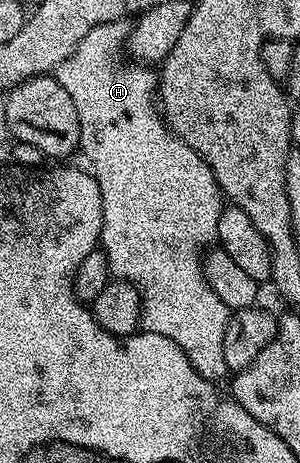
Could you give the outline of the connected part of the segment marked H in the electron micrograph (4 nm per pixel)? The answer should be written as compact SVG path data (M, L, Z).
M125 20L120 22L105 22L101 26L91 28L91 32L87 32L87 36L83 36L79 48L75 48L75 52L69 59L65 61L62 66L57 67L55 77L59 84L63 84L63 88L67 88L67 92L71 96L72 102L75 104L75 112L79 112L79 124L81 125L81 145L79 150L80 153L85 153L85 158L89 161L89 163L87 163L88 169L91 171L94 180L97 181L101 189L103 224L101 225L101 241L99 246L100 249L105 251L105 255L107 256L110 275L112 275L114 279L131 282L140 290L141 326L144 327L148 333L167 336L171 340L175 340L175 344L179 344L179 348L183 348L183 352L191 360L193 367L196 368L204 378L218 380L217 378L226 377L226 375L230 373L227 368L227 360L223 360L223 332L229 323L231 311L225 307L223 300L219 300L219 296L215 296L211 284L207 284L207 280L205 279L205 267L203 265L203 255L207 248L212 247L214 243L216 243L217 225L219 224L219 216L223 209L223 195L207 163L203 161L203 159L182 140L182 138L175 137L175 135L169 131L169 127L165 125L159 113L159 107L155 101L155 91L157 89L157 80L159 77L158 71L150 68L148 65L134 64L129 60L121 62L121 54L122 51L126 49L130 29L130 23Z

